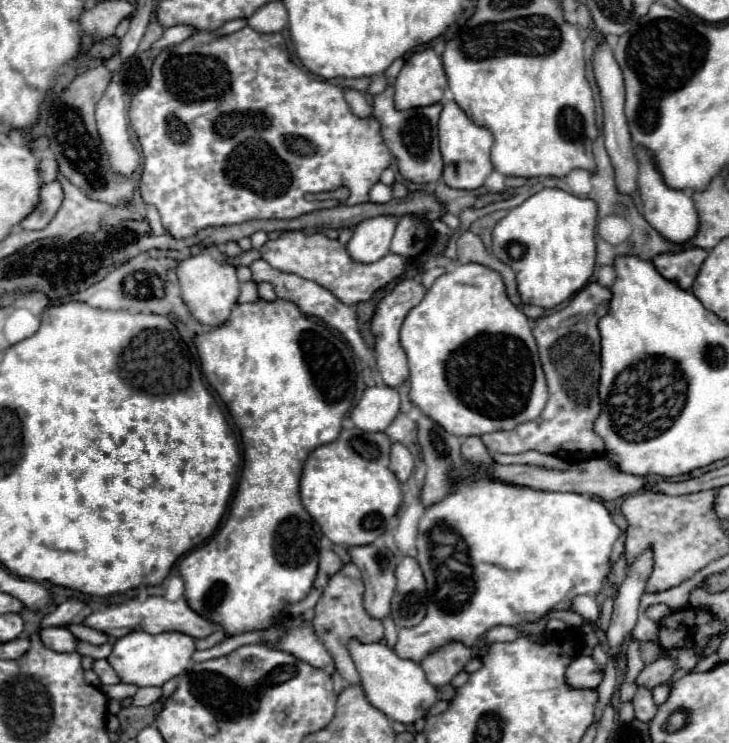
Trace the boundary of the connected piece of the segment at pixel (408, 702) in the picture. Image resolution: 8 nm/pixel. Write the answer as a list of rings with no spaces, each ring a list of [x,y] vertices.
[[[352,640],[348,644],[350,656],[362,676],[362,688],[366,690],[366,698],[374,708],[384,712],[390,720],[402,722],[402,724],[414,724],[418,718],[424,718],[428,710],[436,704],[436,686],[432,686],[426,680],[424,670],[420,664],[412,660],[402,660],[396,656],[394,650],[390,650],[386,644],[376,642],[376,644],[360,644]]]

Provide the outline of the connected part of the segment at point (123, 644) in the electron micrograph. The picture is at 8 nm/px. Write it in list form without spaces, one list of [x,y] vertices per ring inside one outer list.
[[[130,632],[114,642],[112,652],[106,660],[124,684],[162,686],[164,682],[168,682],[174,676],[180,676],[188,668],[194,650],[194,638],[182,636],[180,632],[162,632],[156,636],[148,632]]]

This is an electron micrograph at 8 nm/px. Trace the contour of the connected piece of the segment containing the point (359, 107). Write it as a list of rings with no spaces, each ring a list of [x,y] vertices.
[[[344,90],[344,98],[350,106],[350,110],[360,116],[360,118],[370,118],[372,116],[372,106],[366,102],[364,94],[358,90]]]

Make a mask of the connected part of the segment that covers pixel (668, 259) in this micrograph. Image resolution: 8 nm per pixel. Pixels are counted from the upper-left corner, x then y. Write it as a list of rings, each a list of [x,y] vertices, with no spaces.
[[[688,248],[676,254],[660,254],[652,260],[654,268],[682,290],[690,290],[696,274],[706,260],[708,252],[702,248]]]

